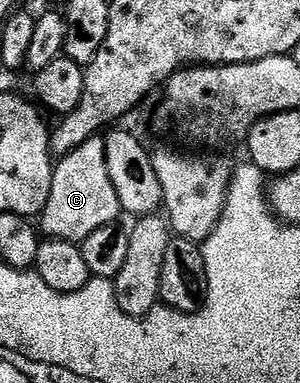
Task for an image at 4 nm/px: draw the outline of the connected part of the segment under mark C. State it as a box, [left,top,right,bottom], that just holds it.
[40,136,121,243]

